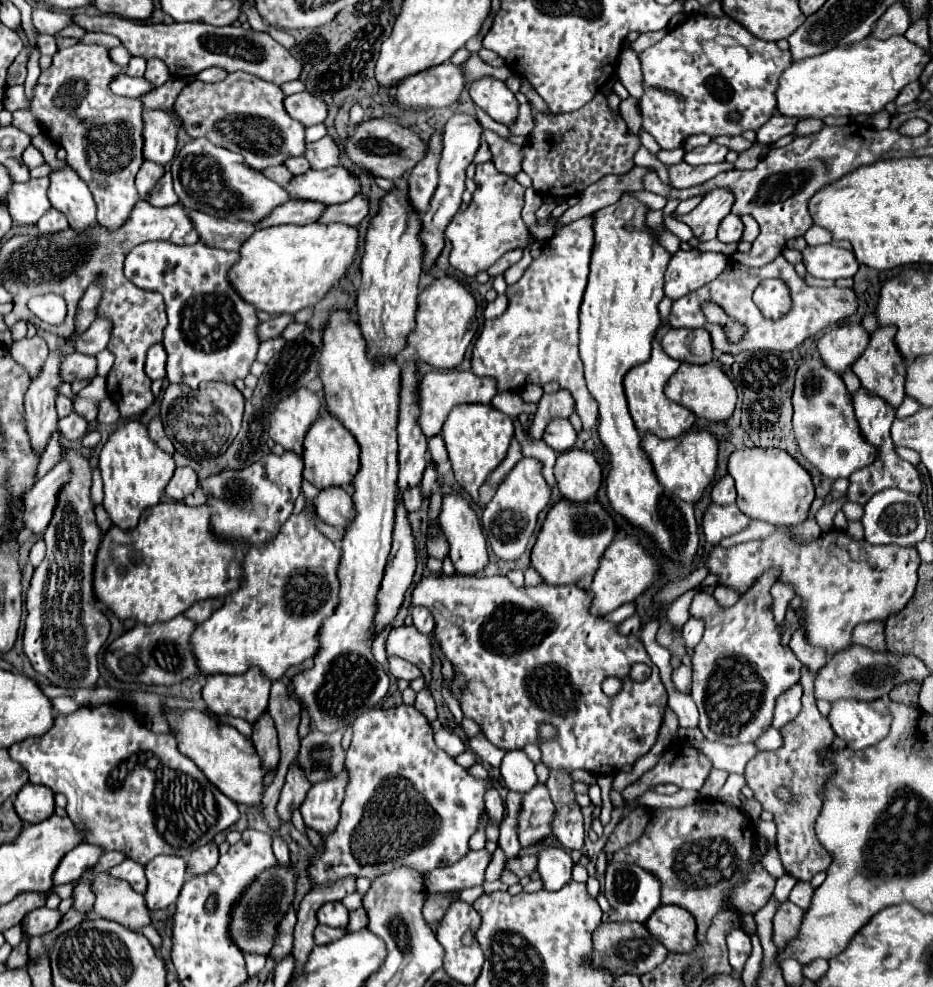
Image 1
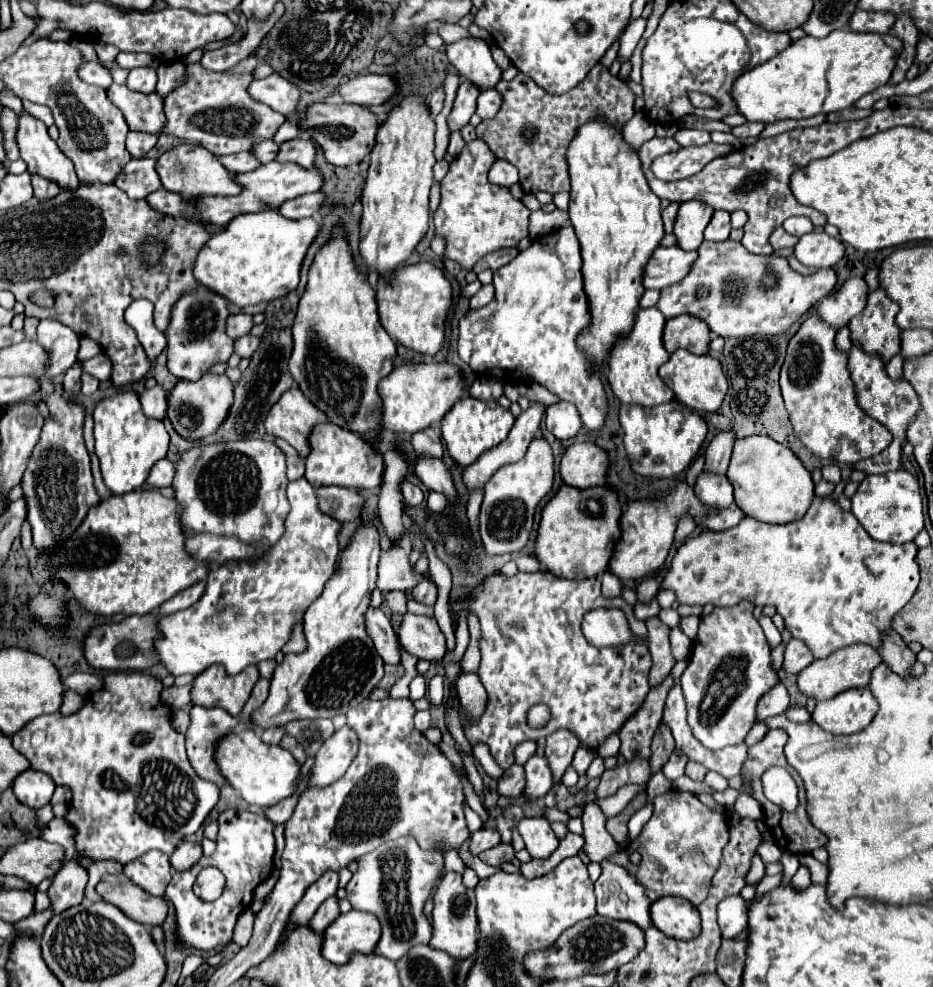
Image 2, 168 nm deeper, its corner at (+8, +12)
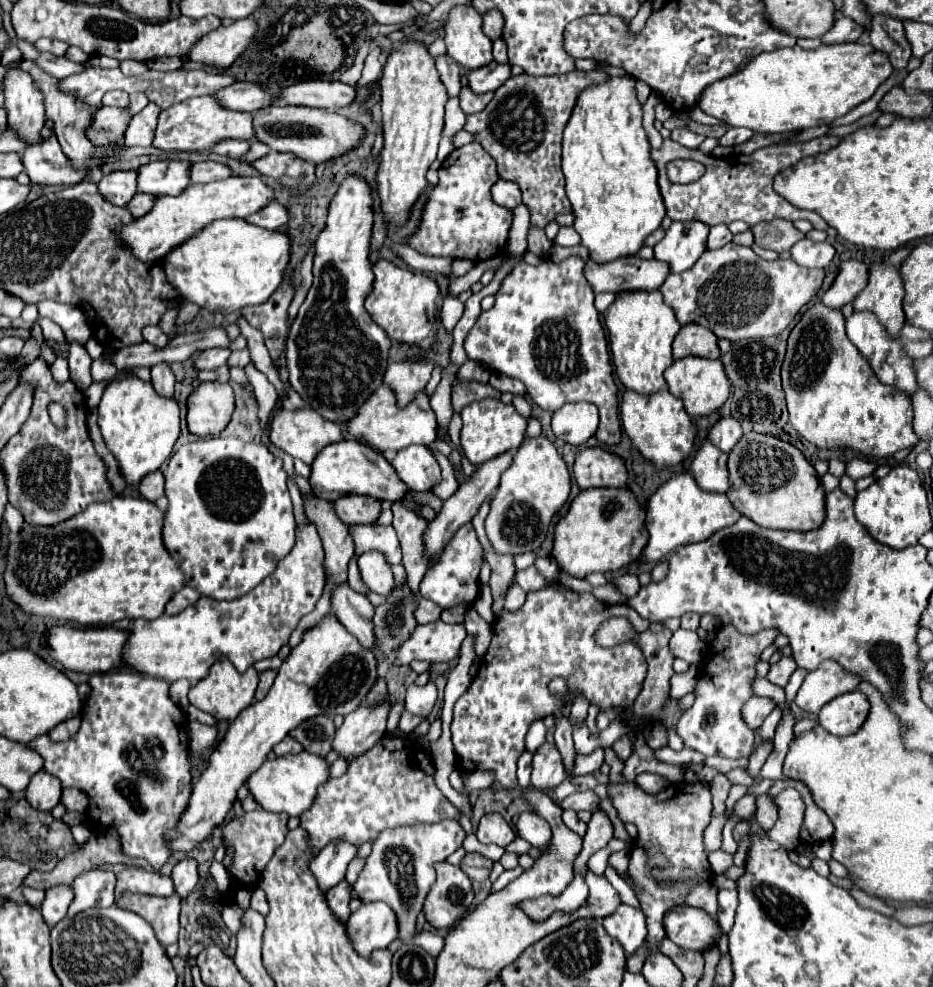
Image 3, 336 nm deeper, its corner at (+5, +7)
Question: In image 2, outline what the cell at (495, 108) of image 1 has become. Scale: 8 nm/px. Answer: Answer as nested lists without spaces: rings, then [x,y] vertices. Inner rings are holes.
[[[469,36],[447,44],[445,48],[449,62],[481,90],[495,88],[495,84],[501,80],[501,68],[495,64],[485,40]]]

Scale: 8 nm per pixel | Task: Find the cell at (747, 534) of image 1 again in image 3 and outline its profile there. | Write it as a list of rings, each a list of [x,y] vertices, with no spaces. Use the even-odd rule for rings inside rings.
[[[690,473],[674,475],[670,481],[666,481],[650,499],[646,505],[646,529],[648,529],[648,545],[644,547],[640,561],[642,563],[660,563],[670,551],[676,551],[678,547],[686,543],[706,541],[716,531],[734,525],[740,519],[740,511],[734,509],[730,499],[722,493],[706,493],[702,491]]]

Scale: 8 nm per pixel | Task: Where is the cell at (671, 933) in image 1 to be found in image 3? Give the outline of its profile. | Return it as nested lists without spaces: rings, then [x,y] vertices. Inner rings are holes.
[[[686,903],[672,907],[664,915],[664,931],[670,941],[692,951],[706,951],[720,937],[720,929],[710,915]]]

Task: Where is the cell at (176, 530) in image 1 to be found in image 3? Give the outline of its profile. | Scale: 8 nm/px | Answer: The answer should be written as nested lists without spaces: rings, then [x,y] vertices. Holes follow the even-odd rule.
[[[114,497],[106,503],[92,503],[72,521],[48,529],[24,525],[22,533],[10,535],[4,573],[8,595],[26,613],[68,619],[80,625],[112,625],[120,619],[140,617],[156,619],[164,613],[170,597],[186,585],[184,573],[176,567],[162,541],[162,527],[164,511],[142,497]]]

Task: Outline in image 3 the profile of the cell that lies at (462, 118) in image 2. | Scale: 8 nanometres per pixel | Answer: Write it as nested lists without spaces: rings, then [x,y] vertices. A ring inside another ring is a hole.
[[[496,61],[488,69],[476,69],[468,73],[468,87],[476,95],[496,91],[510,77],[510,65],[498,65]]]

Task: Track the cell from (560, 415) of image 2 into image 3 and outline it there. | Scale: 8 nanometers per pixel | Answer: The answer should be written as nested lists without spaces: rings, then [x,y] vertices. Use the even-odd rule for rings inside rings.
[[[566,403],[552,415],[552,431],[568,445],[584,445],[598,425],[598,409],[592,403]]]

